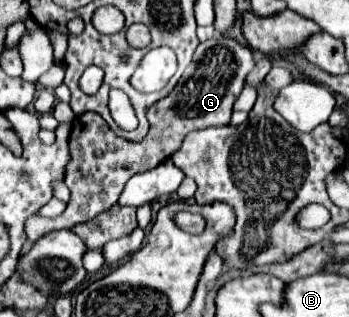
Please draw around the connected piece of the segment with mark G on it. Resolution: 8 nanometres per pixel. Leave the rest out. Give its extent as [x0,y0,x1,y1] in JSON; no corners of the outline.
[26,36,254,242]

